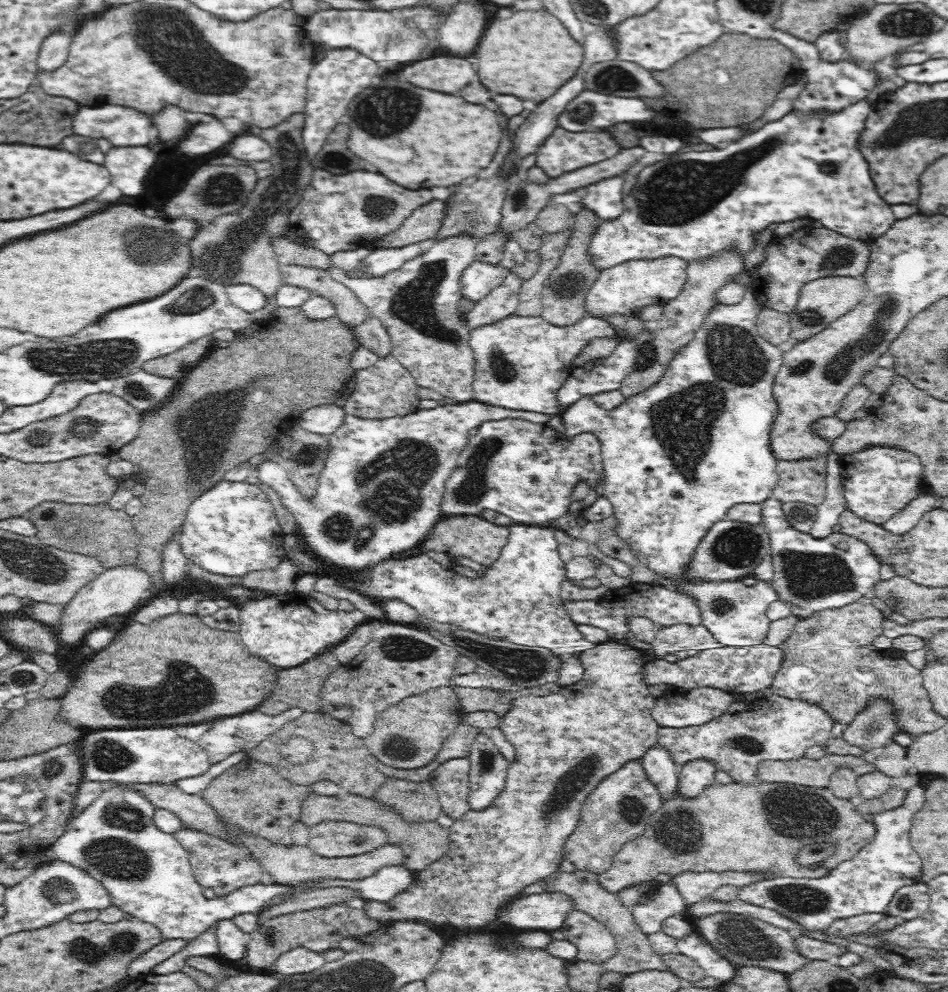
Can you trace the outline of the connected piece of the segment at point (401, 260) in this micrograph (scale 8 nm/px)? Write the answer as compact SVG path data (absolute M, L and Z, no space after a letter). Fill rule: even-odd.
M410 244L400 248L382 248L370 250L363 260L362 268L371 277L382 277L403 267L409 260L423 254L427 245Z

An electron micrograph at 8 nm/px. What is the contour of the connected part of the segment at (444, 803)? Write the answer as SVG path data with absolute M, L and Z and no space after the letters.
M468 758L452 759L429 775L430 783L439 794L441 812L450 815L454 821L471 809L467 799L469 768Z

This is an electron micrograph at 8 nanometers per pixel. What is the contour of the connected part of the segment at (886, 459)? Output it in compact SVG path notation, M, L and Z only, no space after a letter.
M870 445L853 453L840 454L839 463L847 510L869 523L887 523L916 497L932 491L925 482L920 457L906 449Z

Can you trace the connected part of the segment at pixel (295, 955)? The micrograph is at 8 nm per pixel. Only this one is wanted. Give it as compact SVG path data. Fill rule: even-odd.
M296 947L278 956L268 972L279 976L308 974L324 967L327 962L321 952L314 952L304 947Z

